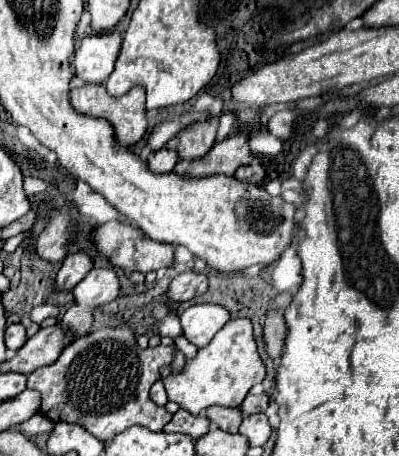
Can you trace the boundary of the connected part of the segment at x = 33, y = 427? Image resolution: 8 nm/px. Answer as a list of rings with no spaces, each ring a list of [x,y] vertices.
[[[41,412],[33,414],[29,420],[25,420],[25,422],[19,424],[19,426],[21,426],[21,432],[23,432],[27,438],[35,438],[37,434],[45,434],[45,432],[51,432],[51,430],[55,428],[55,424],[53,424],[47,416],[43,416]]]

